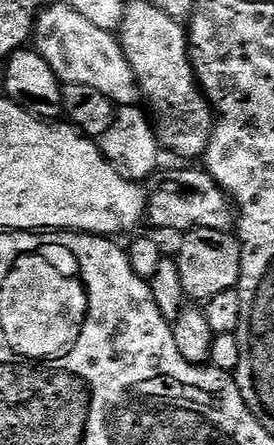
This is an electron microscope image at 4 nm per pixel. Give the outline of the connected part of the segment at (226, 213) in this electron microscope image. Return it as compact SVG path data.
M183 168L187 169L175 169L164 177L156 176L146 186L145 221L155 229L176 229L179 235L190 229L232 232L237 225L237 210L227 192L211 178L206 168Z

